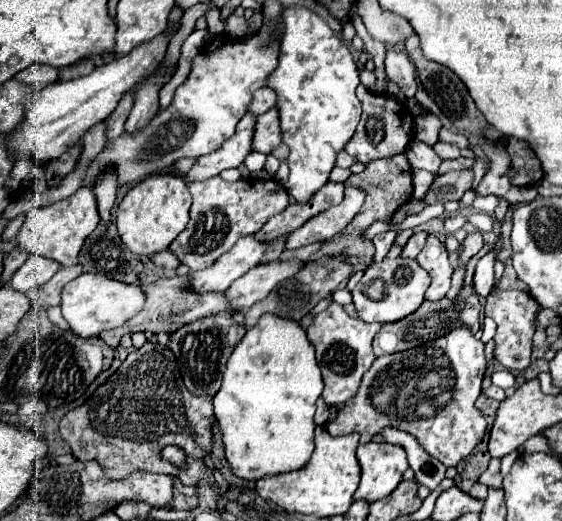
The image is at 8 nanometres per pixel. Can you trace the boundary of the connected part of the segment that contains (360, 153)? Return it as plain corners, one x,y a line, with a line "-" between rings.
364,85
358,87
358,99
362,103
362,119
354,137
346,145
346,153
360,163
370,163
374,159
386,159
402,153
410,143
412,127
414,127
414,117
410,115
408,107
388,95
370,93

